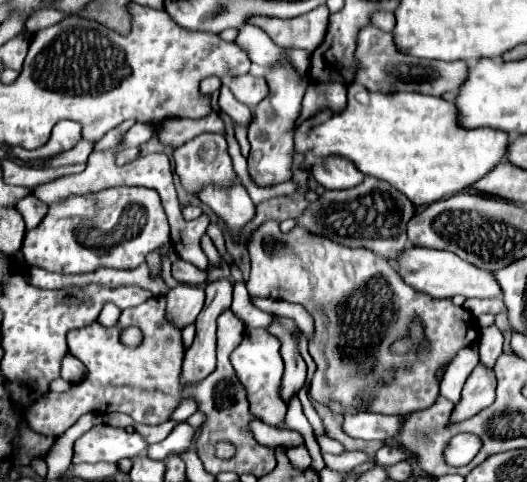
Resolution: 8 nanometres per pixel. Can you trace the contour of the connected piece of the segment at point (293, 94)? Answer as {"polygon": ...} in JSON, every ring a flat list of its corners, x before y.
{"polygon":[[290,66,284,68,272,68,266,72,270,94,256,106,256,118,248,126,248,140,250,140,250,156,248,156,248,174,254,184,258,186,274,186,280,182,290,180,290,166,292,166,292,150,294,150,294,138,292,138,292,126,300,114,302,96,306,92,304,76,296,74,296,80,290,80,288,76,296,74]]}

